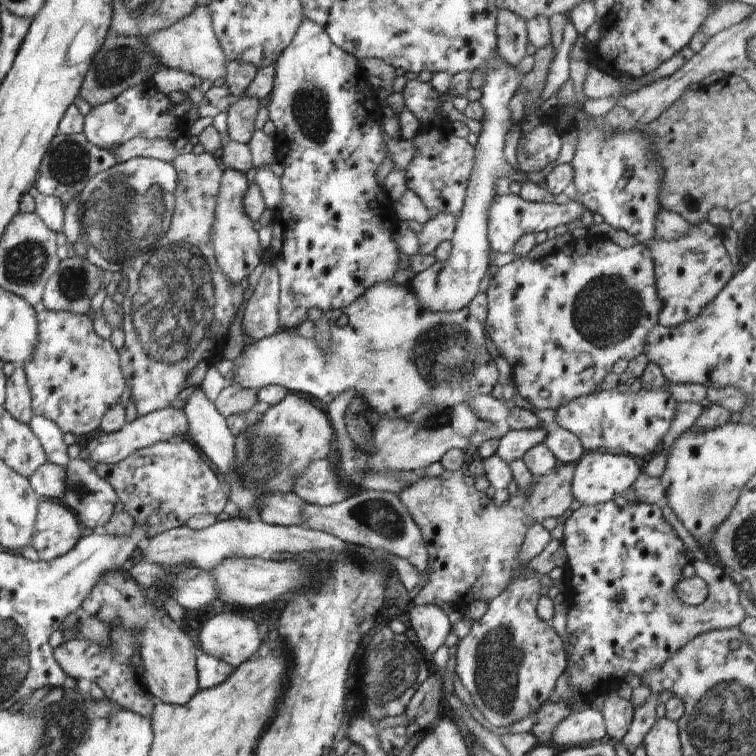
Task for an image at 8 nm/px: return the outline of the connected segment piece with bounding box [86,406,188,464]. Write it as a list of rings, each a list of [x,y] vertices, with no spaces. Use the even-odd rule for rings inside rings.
[[[172,406],[165,409],[158,409],[146,415],[139,416],[124,425],[118,432],[100,434],[98,438],[94,438],[86,446],[89,452],[89,459],[96,464],[116,464],[130,456],[133,452],[141,448],[148,447],[156,442],[166,442],[172,440],[174,436],[187,437],[188,420],[184,409],[176,409]]]

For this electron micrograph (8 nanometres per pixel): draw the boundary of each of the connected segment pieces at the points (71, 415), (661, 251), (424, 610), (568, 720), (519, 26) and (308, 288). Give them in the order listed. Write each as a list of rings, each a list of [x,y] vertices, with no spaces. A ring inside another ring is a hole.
[[[48,309],[36,314],[38,320],[38,344],[34,356],[24,362],[24,374],[28,380],[28,388],[32,394],[32,412],[52,420],[64,434],[70,432],[77,436],[90,434],[98,430],[102,416],[106,410],[118,404],[124,392],[125,378],[121,371],[120,355],[109,340],[100,338],[88,314],[72,314],[72,312],[54,312]]]
[[[702,220],[700,224],[691,225],[688,234],[682,238],[672,240],[659,239],[652,240],[648,245],[648,250],[654,260],[654,274],[656,277],[656,292],[662,301],[662,310],[658,315],[658,323],[666,328],[678,326],[687,320],[692,320],[698,316],[702,309],[710,304],[728,281],[734,276],[732,260],[718,236],[718,230],[712,223]]]
[[[439,604],[416,605],[408,613],[411,628],[418,636],[418,645],[432,656],[446,642],[453,624]]]
[[[589,708],[578,713],[568,711],[551,734],[554,744],[572,748],[600,742],[607,732],[602,713]]]
[[[500,10],[497,14],[496,36],[498,55],[510,66],[518,66],[527,56],[529,40],[525,19],[510,10]]]
[[[303,17],[302,24],[298,27],[292,42],[280,54],[280,58],[276,60],[275,66],[274,86],[268,97],[267,109],[269,119],[274,122],[277,130],[277,156],[284,167],[284,172],[280,177],[282,202],[275,209],[275,222],[278,227],[277,234],[282,239],[282,256],[278,256],[276,262],[274,262],[279,278],[280,302],[278,302],[278,318],[280,318],[280,329],[296,332],[296,328],[307,319],[308,311],[311,308],[318,308],[326,314],[329,311],[346,308],[354,300],[360,298],[370,287],[393,280],[396,272],[399,270],[398,262],[400,262],[400,252],[394,241],[395,230],[400,219],[395,211],[396,203],[385,192],[384,184],[378,176],[378,168],[388,153],[386,142],[382,140],[384,106],[380,104],[376,96],[376,89],[368,81],[366,70],[363,67],[359,67],[357,58],[344,52],[343,48],[338,48],[338,46],[332,44],[330,37],[319,24]]]

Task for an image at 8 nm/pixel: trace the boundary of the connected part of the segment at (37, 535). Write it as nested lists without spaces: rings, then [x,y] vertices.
[[[50,500],[40,502],[31,544],[40,561],[54,560],[76,546],[81,538],[78,521],[66,506]]]

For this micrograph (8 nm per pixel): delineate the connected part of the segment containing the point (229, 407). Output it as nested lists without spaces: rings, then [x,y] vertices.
[[[236,383],[227,385],[222,389],[214,402],[214,408],[217,408],[224,418],[228,418],[232,414],[250,412],[256,403],[256,391],[246,390]]]

